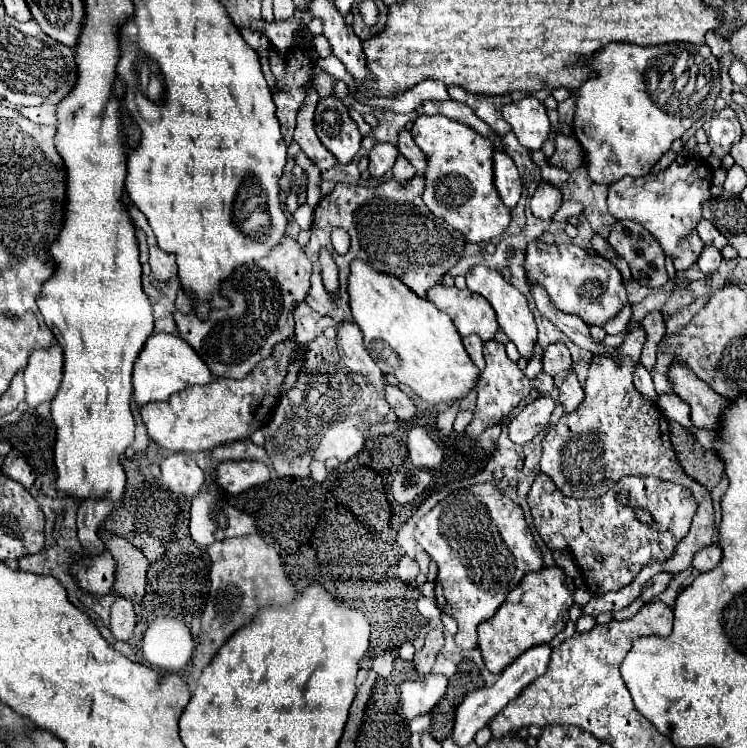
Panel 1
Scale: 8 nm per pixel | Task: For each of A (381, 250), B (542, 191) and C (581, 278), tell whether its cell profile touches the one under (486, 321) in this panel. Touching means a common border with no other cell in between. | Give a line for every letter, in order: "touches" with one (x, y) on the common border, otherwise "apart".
A: touches (432, 287)
B: apart
C: apart

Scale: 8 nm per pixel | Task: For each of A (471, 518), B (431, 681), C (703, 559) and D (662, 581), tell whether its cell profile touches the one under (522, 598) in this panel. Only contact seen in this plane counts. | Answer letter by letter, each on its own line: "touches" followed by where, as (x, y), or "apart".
A: touches (503, 601)
B: apart
C: apart
D: apart

